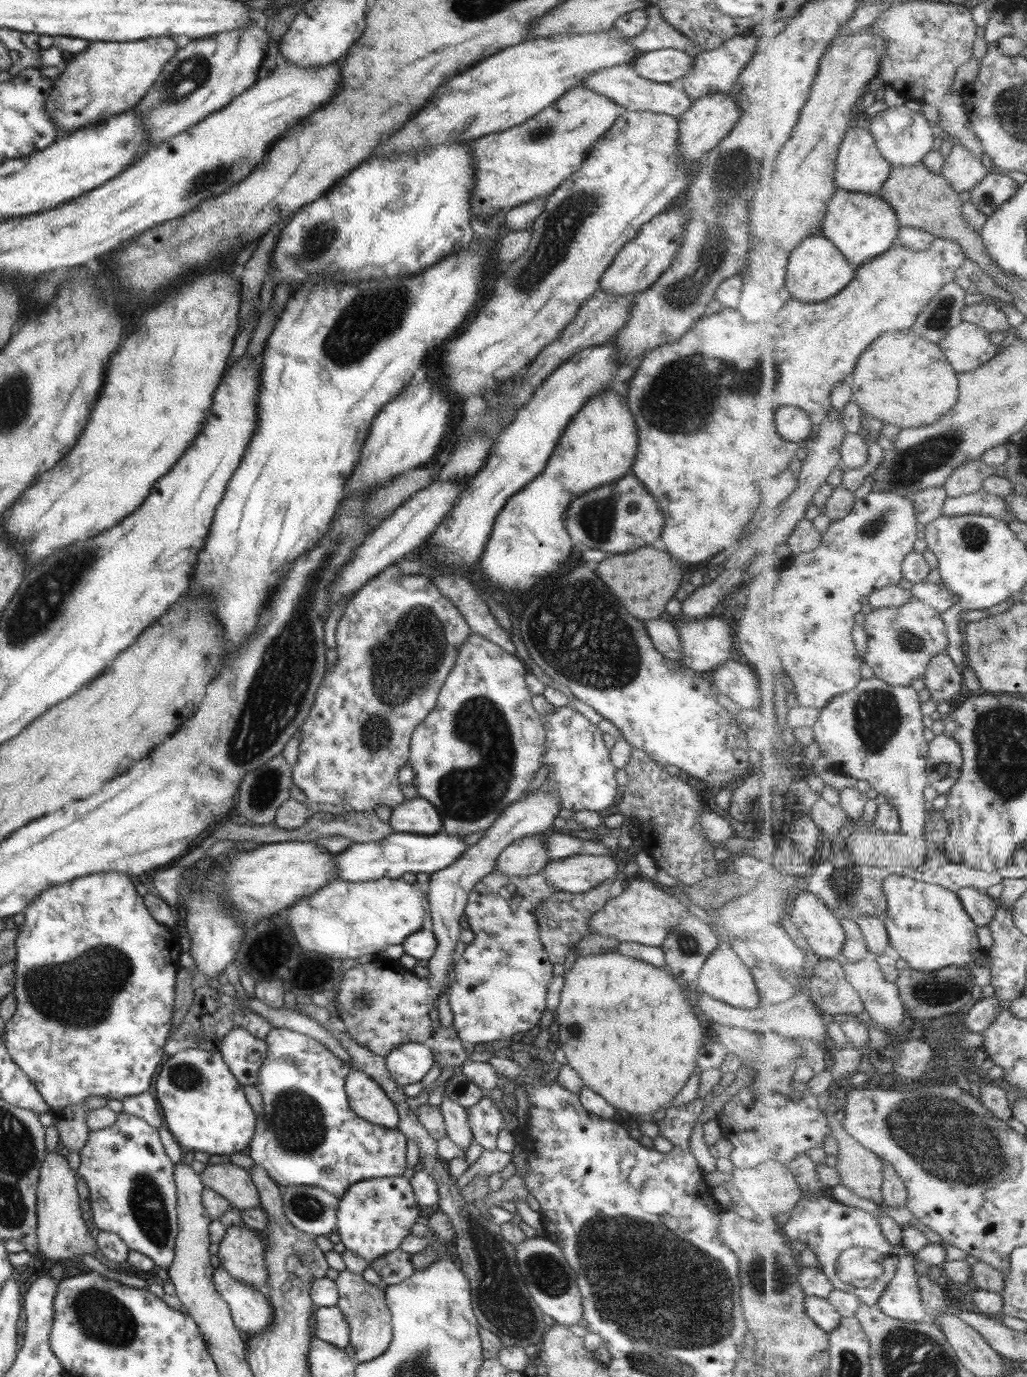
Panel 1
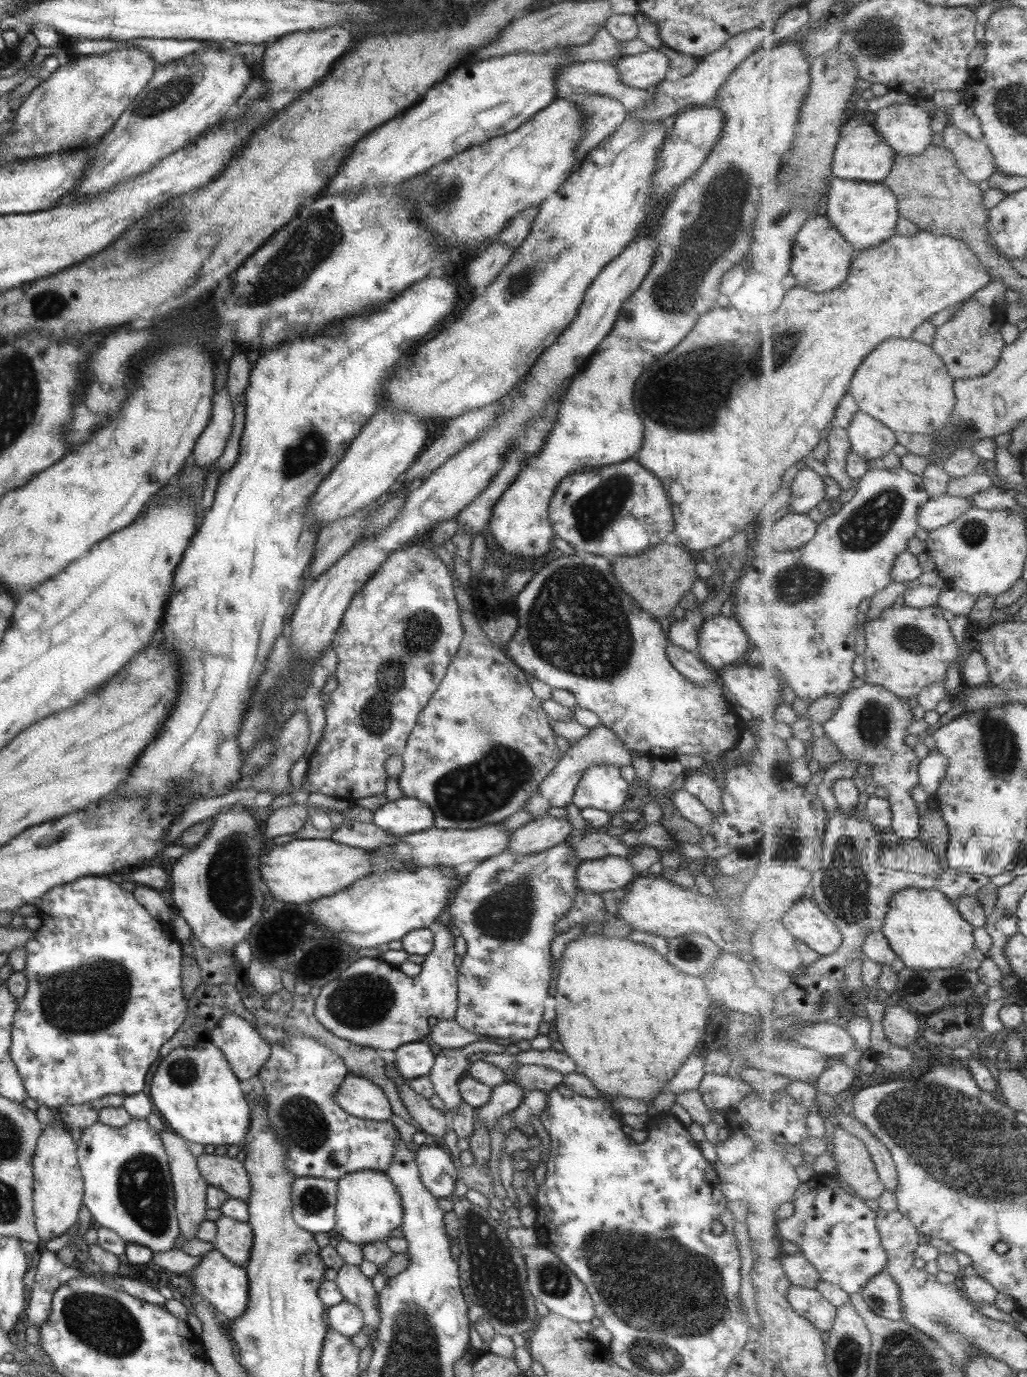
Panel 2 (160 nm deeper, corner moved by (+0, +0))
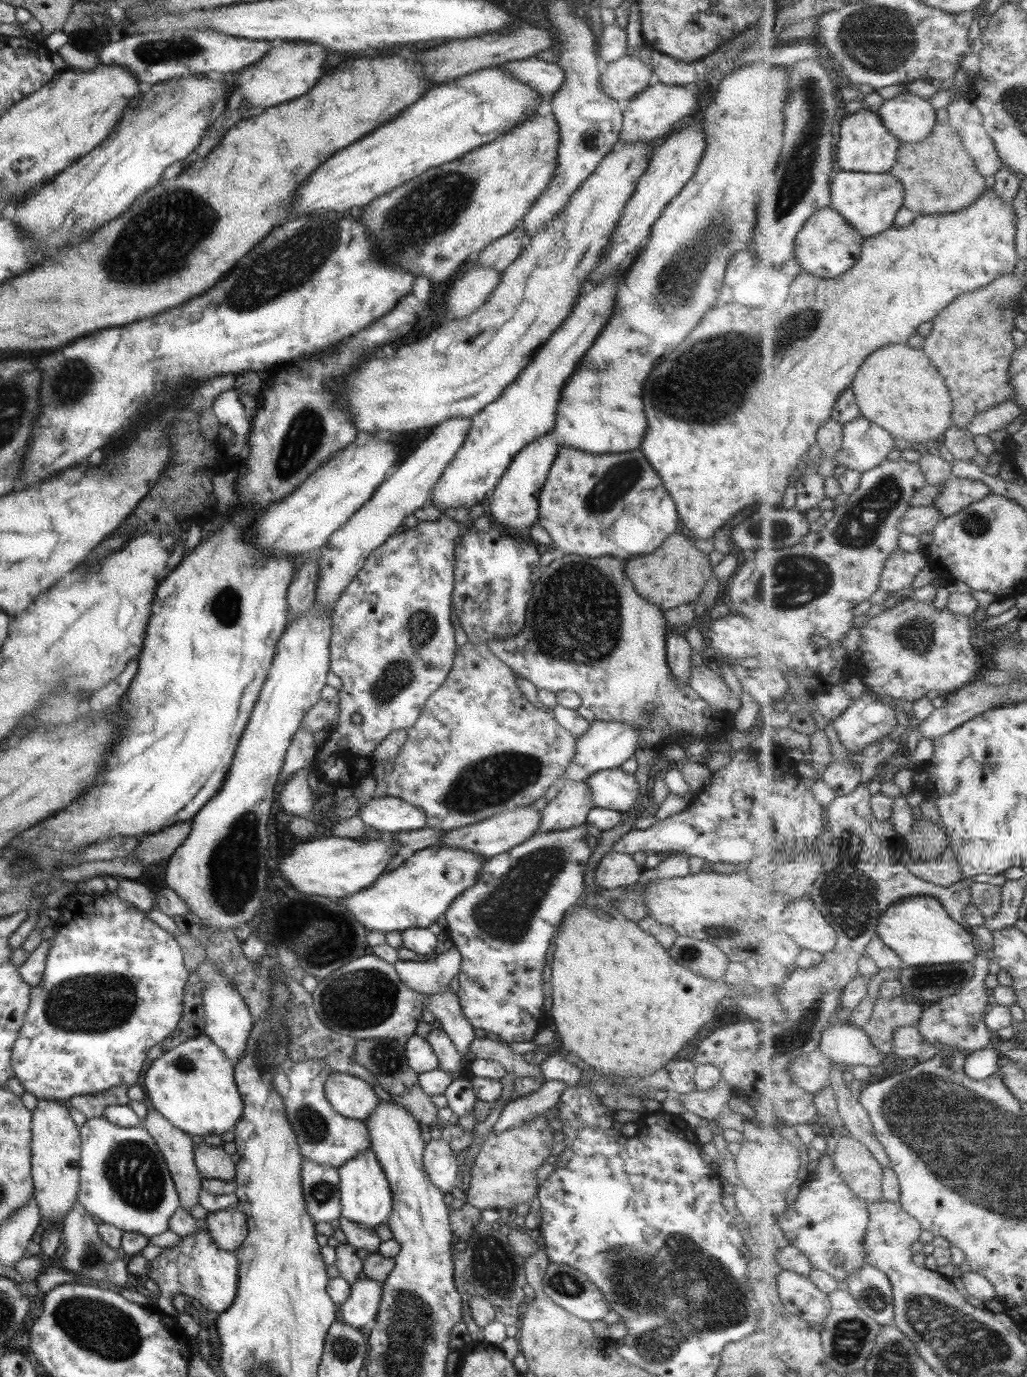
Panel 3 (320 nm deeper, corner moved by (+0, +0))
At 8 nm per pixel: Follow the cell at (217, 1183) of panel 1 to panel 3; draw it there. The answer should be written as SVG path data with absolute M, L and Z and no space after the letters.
M203 1141L194 1144L193 1163L202 1179L231 1182L235 1178L235 1166L221 1147L212 1147Z

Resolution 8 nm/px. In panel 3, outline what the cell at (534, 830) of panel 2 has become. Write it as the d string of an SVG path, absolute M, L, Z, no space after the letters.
M587 779L565 781L556 796L540 810L540 825L534 834L583 825L593 807Z

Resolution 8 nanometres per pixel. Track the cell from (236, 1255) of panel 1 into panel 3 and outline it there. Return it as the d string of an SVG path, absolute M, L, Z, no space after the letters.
M239 1204L223 1210L208 1212L204 1218L206 1230L215 1246L225 1251L235 1251L247 1235L246 1216Z

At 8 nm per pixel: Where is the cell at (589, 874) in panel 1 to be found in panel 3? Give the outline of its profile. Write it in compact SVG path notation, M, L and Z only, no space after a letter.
M610 850L599 861L595 871L598 889L608 891L617 887L629 888L642 879L644 871L630 854Z

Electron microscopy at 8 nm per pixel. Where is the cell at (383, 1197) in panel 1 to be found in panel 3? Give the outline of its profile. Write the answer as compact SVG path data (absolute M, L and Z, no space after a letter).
M365 1149L361 1154L349 1158L337 1169L339 1178L340 1215L356 1222L364 1224L375 1231L382 1222L386 1222L387 1215L392 1207L392 1196L385 1174L377 1163L373 1151Z

